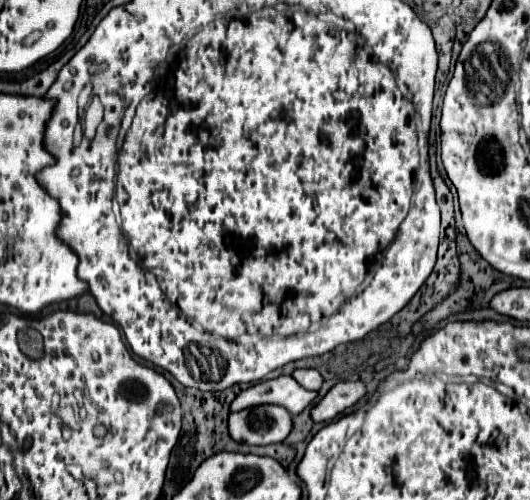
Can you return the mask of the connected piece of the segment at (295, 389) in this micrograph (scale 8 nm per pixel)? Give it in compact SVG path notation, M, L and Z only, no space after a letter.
M278 376L274 380L264 380L260 384L254 384L246 390L242 390L234 402L232 402L232 412L240 412L250 406L258 404L282 404L290 410L290 414L300 414L306 410L318 392L310 392L302 388L292 376Z

